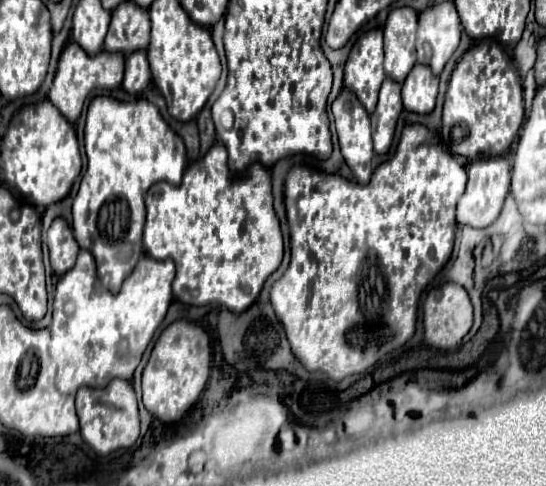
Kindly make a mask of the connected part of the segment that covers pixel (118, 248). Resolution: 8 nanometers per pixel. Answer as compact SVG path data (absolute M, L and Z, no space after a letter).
M96 96L88 106L86 156L88 168L80 180L80 188L72 204L74 238L78 240L80 248L88 250L96 258L100 278L110 276L110 286L118 290L122 282L128 278L128 274L132 274L138 258L142 256L142 230L146 222L144 194L154 182L180 182L182 172L188 164L186 148L182 138L164 122L164 118L152 102L144 98L134 102L120 102L108 96Z

